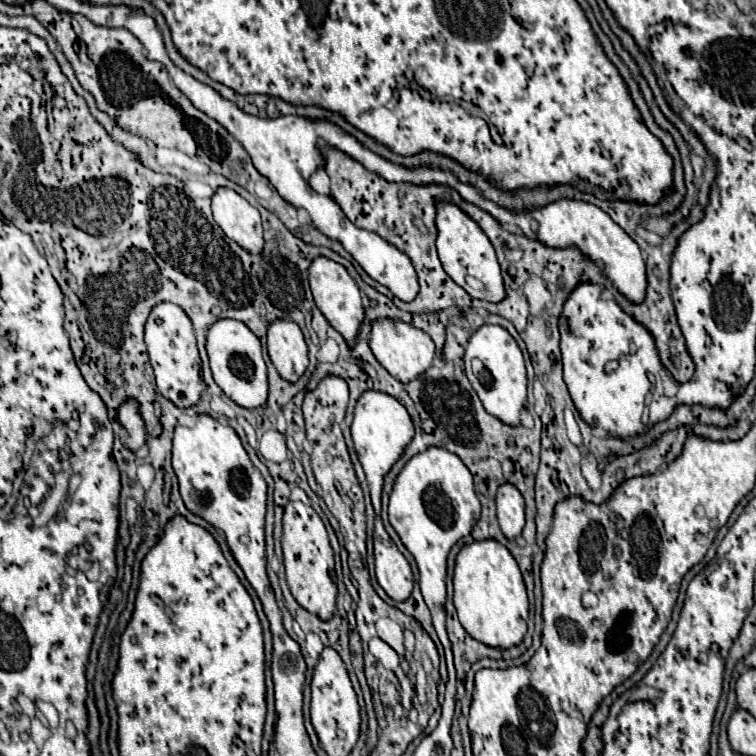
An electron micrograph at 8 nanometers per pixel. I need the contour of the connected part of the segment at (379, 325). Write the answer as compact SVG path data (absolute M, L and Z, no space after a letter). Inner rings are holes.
M377 320L373 322L371 330L371 340L369 346L379 360L379 364L399 382L407 384L411 380L417 380L435 360L435 344L433 340L419 328L405 324L405 322L395 322L395 320Z

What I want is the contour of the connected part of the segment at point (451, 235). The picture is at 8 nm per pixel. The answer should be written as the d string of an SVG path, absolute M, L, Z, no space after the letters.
M439 202L437 204L437 250L445 272L451 276L455 284L459 284L469 296L487 300L487 302L501 302L505 300L505 286L501 278L501 270L497 264L497 257L491 242L483 234L483 230L457 206Z

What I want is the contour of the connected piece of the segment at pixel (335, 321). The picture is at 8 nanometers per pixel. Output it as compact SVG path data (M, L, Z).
M319 256L313 260L313 264L309 268L309 282L311 282L313 300L315 300L317 308L321 310L321 314L325 316L325 320L345 338L347 348L353 348L353 344L357 342L357 336L359 336L361 322L365 318L361 292L359 292L355 280L347 274L347 270L341 264Z

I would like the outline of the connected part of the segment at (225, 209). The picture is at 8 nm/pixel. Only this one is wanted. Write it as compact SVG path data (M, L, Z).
M219 188L213 196L213 218L219 228L247 252L263 252L263 228L259 210L235 190Z

